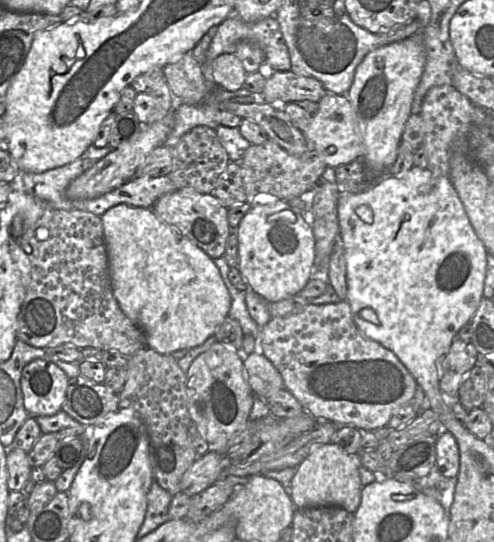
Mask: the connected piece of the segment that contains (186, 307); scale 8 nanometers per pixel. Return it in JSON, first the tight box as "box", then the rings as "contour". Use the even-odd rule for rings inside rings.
{"box":[100,204,231,355],"contour":[[[119,204],[112,207],[100,216],[103,226],[104,241],[108,256],[108,274],[110,286],[122,312],[128,317],[145,335],[147,348],[161,355],[171,355],[182,349],[192,349],[202,345],[209,337],[215,335],[220,325],[228,317],[231,307],[231,296],[224,284],[219,269],[203,250],[197,247],[190,239],[170,224],[164,222],[151,208],[134,207],[127,204]]]}

